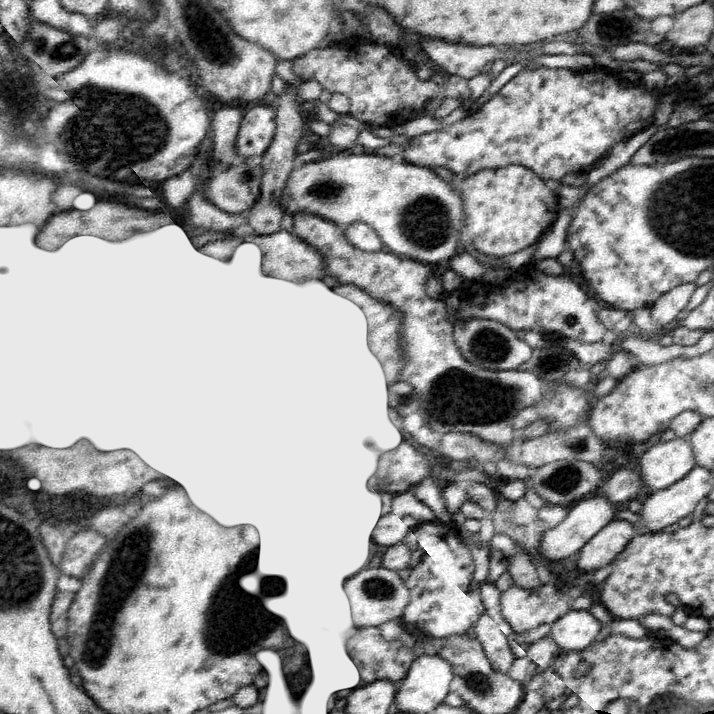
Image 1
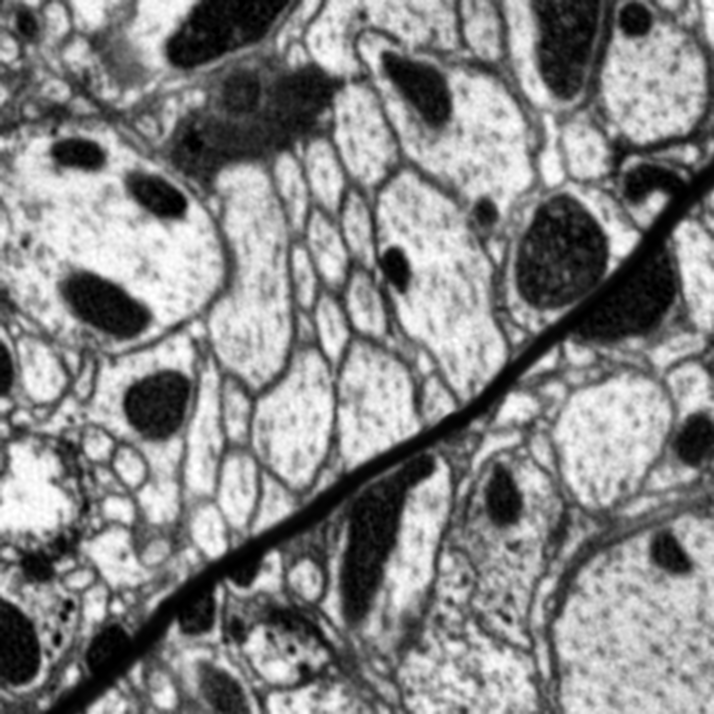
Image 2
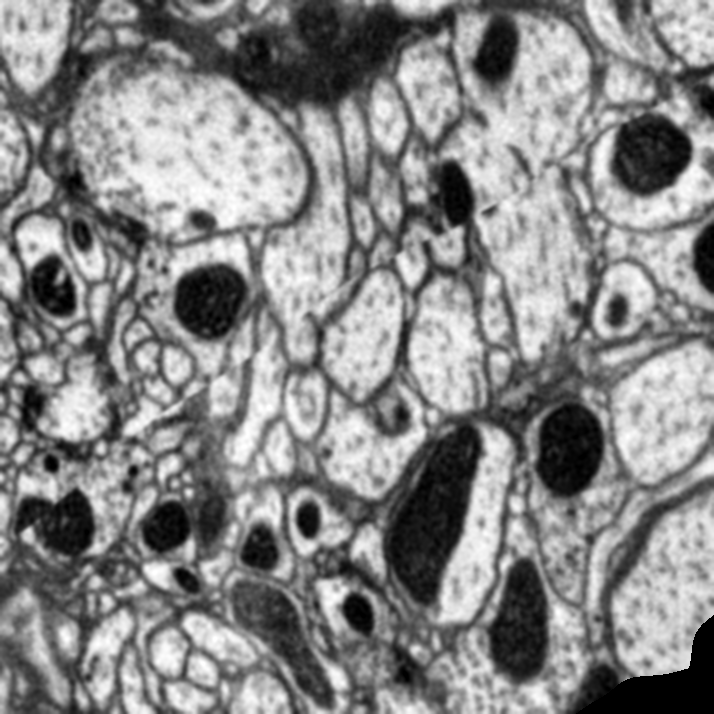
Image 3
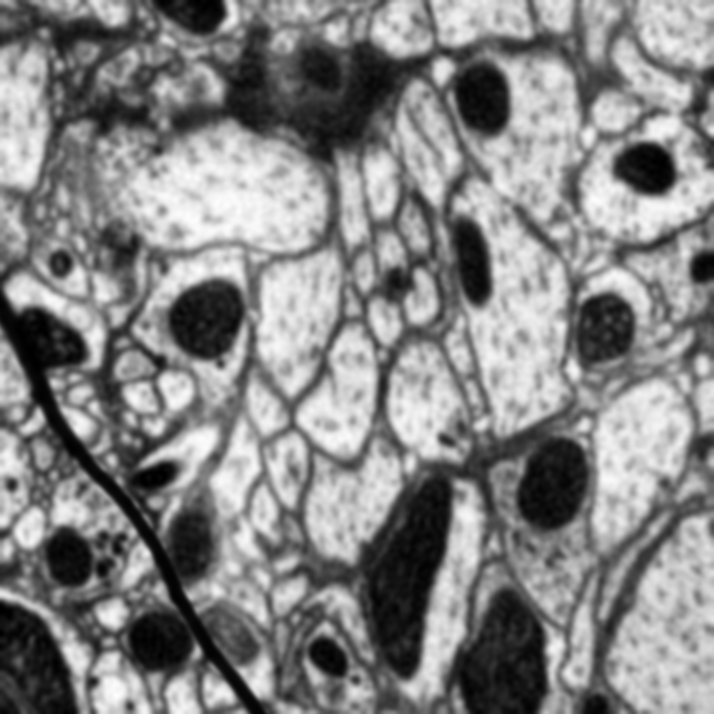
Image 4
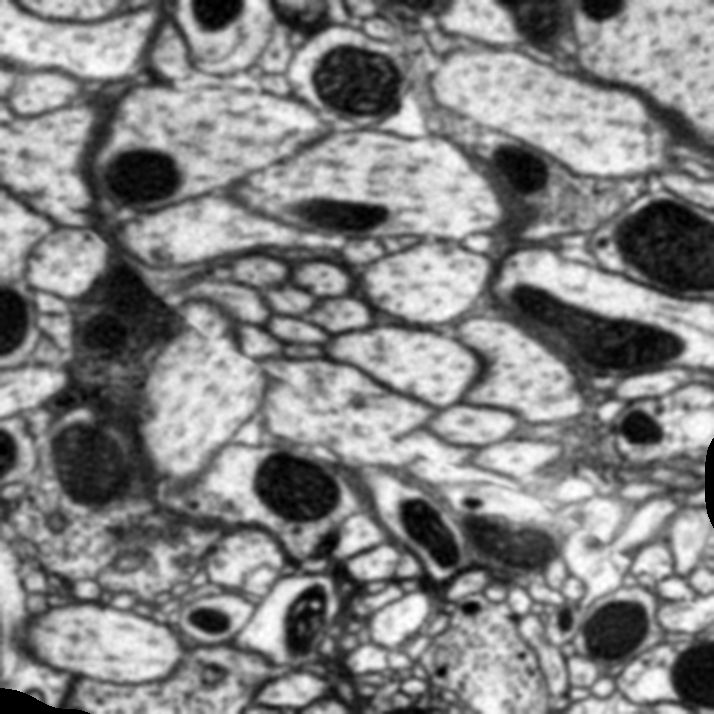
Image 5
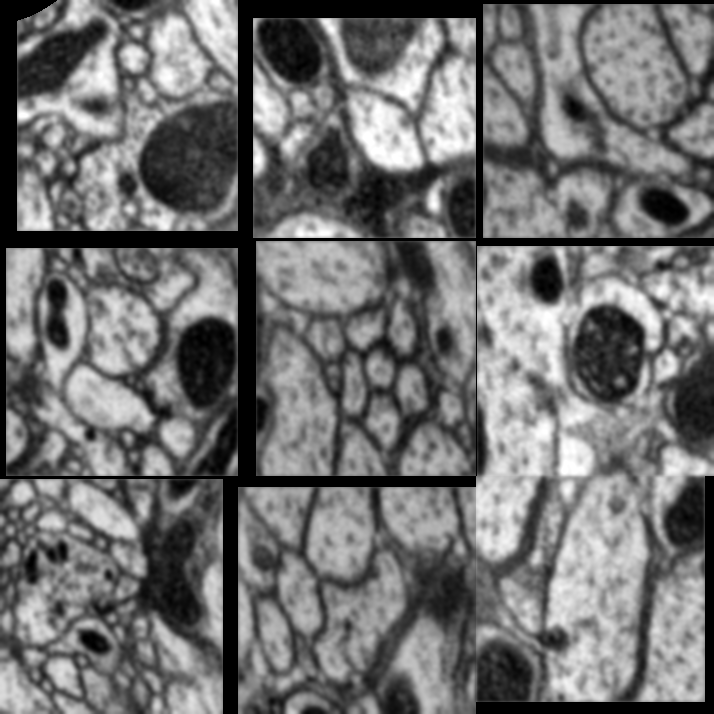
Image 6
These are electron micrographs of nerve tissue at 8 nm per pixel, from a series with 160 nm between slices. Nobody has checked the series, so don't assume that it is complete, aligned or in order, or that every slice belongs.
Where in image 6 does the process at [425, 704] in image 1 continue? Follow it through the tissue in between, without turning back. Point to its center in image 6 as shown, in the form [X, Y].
[101, 512]

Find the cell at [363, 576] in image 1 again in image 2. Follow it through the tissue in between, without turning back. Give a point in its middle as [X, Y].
[44, 379]

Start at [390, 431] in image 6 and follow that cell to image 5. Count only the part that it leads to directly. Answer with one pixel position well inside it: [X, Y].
[334, 314]

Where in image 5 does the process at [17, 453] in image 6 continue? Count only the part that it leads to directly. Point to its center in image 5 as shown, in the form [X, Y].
[297, 689]

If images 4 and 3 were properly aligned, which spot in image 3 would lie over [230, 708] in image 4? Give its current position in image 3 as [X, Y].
[218, 682]

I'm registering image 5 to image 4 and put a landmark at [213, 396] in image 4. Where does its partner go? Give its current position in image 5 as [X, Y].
[378, 504]

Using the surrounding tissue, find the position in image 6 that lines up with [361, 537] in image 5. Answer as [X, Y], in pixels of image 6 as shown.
[168, 441]

